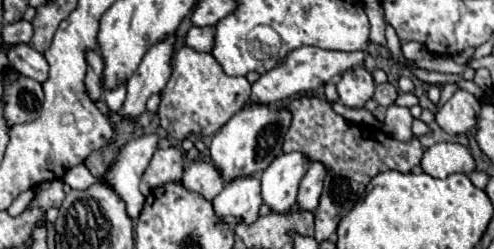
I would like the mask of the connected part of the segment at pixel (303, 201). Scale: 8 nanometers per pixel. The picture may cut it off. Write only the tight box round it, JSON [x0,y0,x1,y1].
[297,162,325,210]

